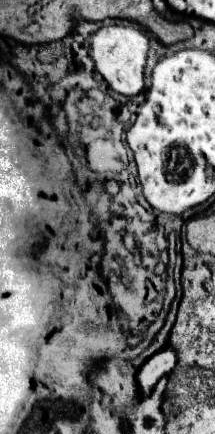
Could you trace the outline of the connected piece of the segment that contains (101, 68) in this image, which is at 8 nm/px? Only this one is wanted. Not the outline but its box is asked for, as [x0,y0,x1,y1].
[90,26,150,96]

